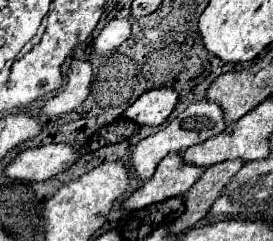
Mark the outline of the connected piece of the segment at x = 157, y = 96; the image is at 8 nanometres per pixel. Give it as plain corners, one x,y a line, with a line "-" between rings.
162,87
162,89
152,89
142,93
136,103
132,103
122,117
134,121
136,125
144,127
144,125
160,125
170,111
174,109
174,105
178,103
178,93
170,87

